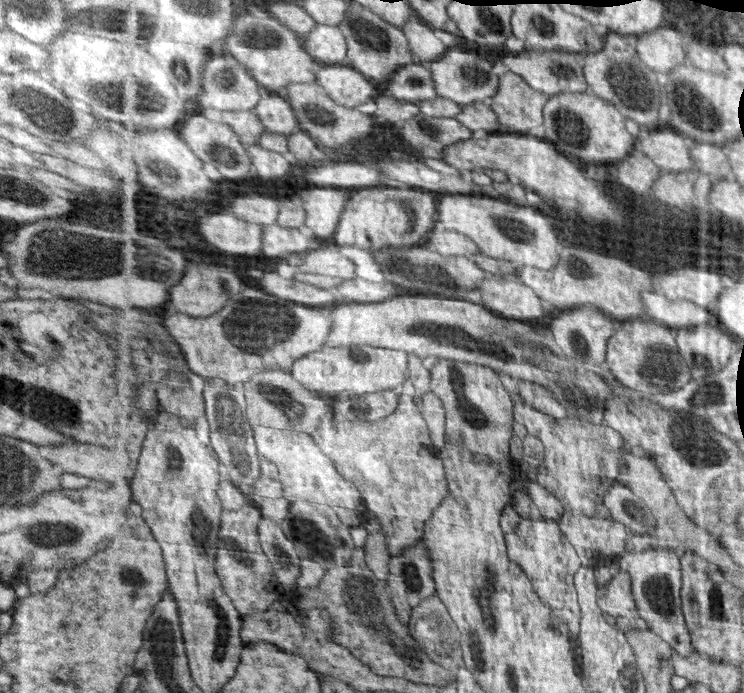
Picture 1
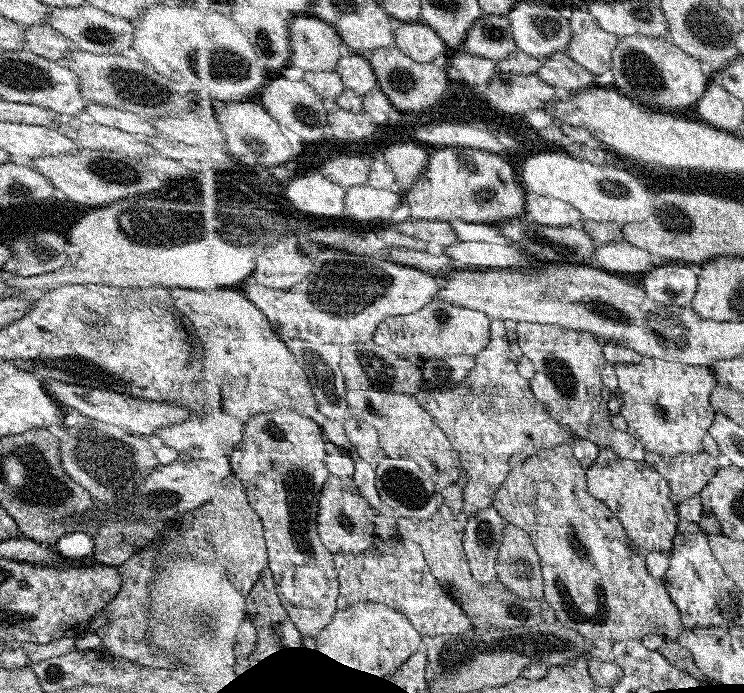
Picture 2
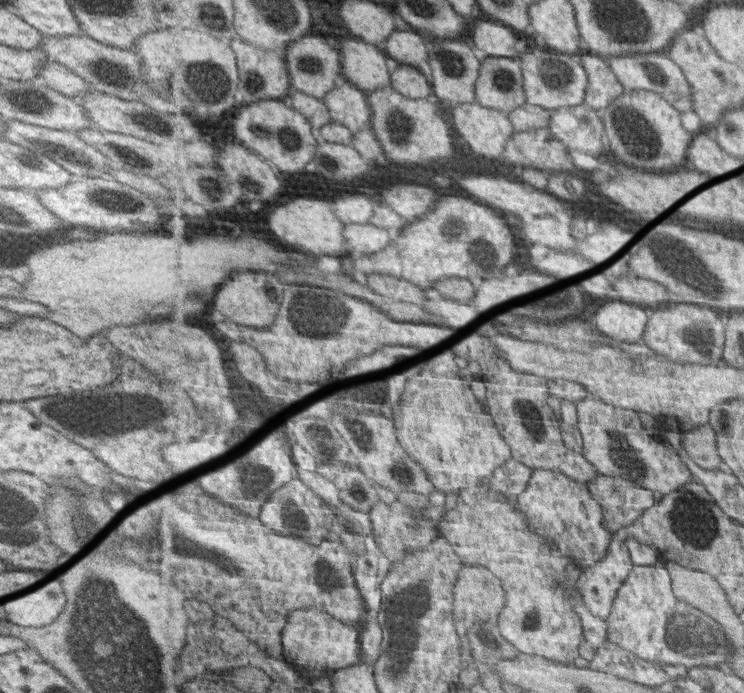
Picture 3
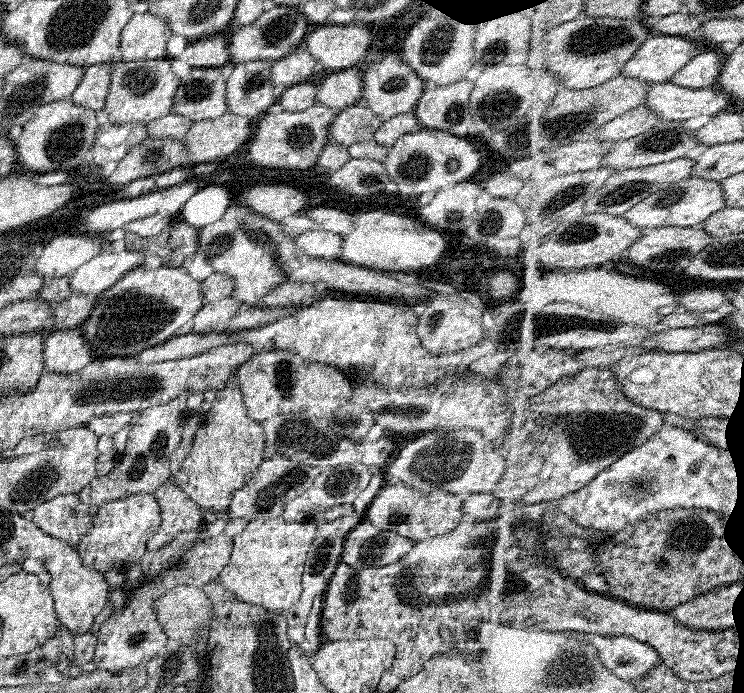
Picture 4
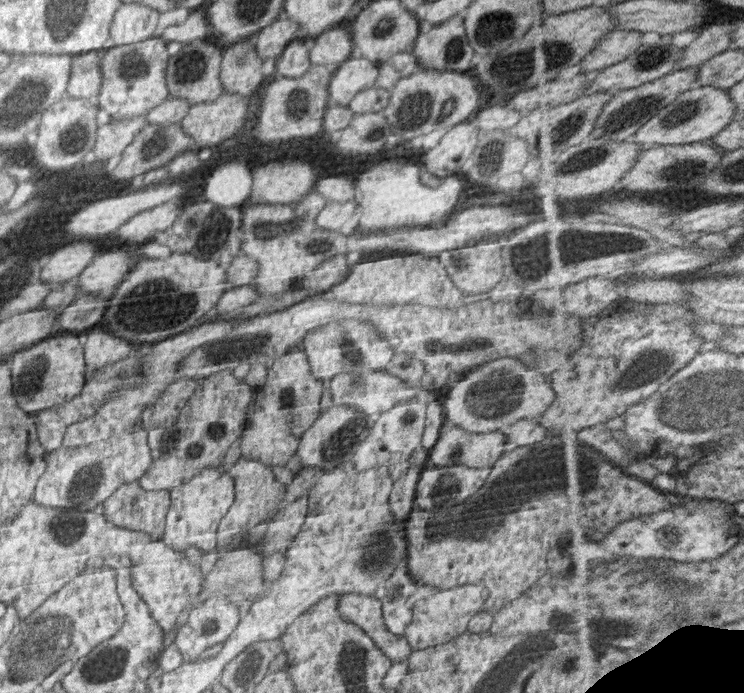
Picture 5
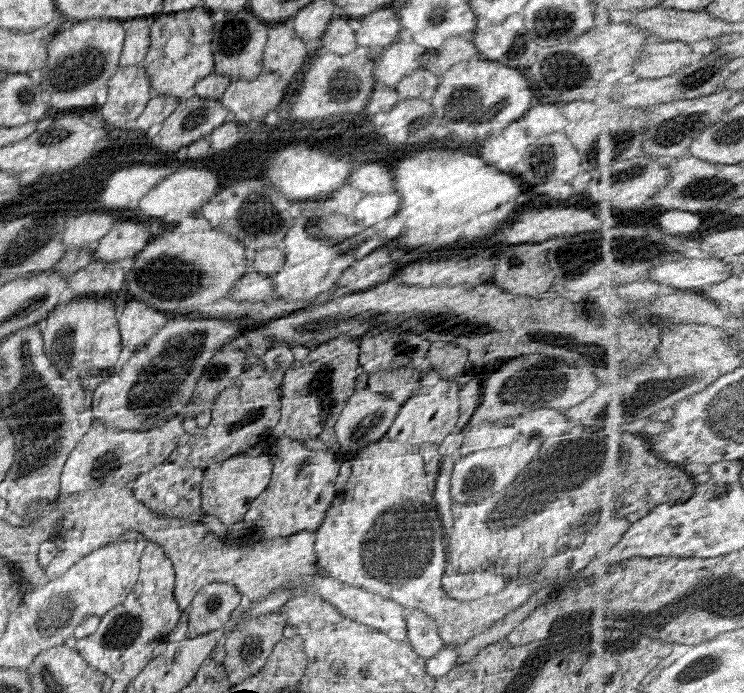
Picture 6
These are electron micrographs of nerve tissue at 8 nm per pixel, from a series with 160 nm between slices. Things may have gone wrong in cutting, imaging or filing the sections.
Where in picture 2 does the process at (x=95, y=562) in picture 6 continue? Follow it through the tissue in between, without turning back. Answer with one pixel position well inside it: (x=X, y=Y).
(x=707, y=597)

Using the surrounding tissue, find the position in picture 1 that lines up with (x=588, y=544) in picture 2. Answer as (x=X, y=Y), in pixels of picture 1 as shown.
(x=505, y=613)

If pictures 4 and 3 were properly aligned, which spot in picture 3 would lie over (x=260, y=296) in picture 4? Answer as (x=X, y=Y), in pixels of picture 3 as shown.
(x=431, y=301)

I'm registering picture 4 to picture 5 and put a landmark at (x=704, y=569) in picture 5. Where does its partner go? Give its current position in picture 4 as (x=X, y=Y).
(x=619, y=670)

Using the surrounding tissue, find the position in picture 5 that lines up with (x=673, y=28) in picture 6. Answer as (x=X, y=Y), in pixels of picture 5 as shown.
(x=606, y=18)

